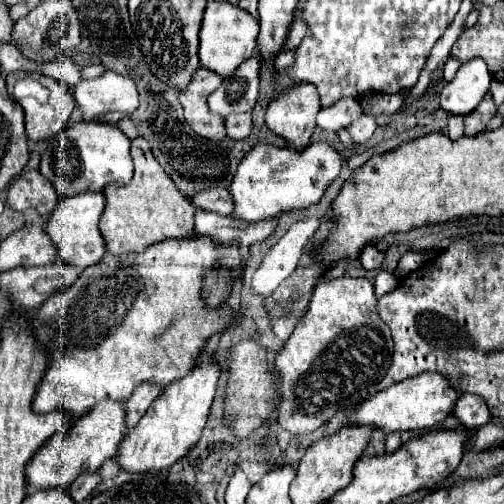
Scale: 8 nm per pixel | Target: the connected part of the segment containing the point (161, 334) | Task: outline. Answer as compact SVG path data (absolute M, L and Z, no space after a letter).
M211 236L171 238L161 244L151 244L145 252L133 252L129 256L113 256L107 252L99 264L85 268L71 288L51 296L33 318L37 340L41 340L53 356L35 392L33 410L37 414L65 410L77 418L89 412L99 400L129 400L133 388L143 382L167 386L185 376L197 364L207 340L235 326L239 320L239 312L227 302L211 308L203 298L205 272L213 268L229 270L233 284L241 282L245 262L239 256L239 246L215 242Z

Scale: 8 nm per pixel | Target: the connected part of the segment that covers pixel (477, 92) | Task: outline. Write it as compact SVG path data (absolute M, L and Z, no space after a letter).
M473 58L465 62L455 78L447 82L441 90L441 108L449 114L465 116L477 108L491 84L491 76L485 60Z

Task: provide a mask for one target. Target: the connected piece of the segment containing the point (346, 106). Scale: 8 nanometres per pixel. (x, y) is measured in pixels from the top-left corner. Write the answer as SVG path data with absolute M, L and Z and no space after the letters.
M343 98L343 100L335 102L333 106L323 108L317 114L317 126L321 130L337 132L337 130L353 124L353 120L357 120L357 116L361 116L361 114L363 114L363 108L355 98Z

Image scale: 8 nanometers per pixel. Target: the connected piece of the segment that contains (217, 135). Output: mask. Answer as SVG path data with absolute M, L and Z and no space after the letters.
M199 68L193 74L193 80L181 90L179 100L185 110L185 120L199 136L207 140L223 140L225 124L221 116L209 112L207 98L221 84L221 76L207 68Z

